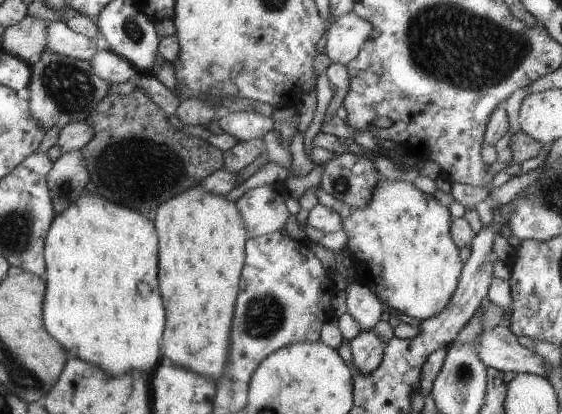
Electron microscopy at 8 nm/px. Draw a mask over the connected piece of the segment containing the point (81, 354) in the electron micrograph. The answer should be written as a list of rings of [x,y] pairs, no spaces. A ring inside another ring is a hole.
[[[89,187],[53,218],[45,238],[44,258],[46,271],[42,278],[46,283],[46,297],[43,321],[49,335],[67,350],[68,359],[85,360],[112,376],[129,370],[141,370],[149,375],[159,361],[159,345],[165,329],[165,307],[157,281],[159,245],[153,221],[139,215],[139,211],[106,200]],[[141,281],[151,287],[147,297],[139,295]]]

